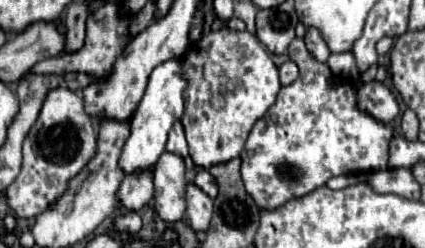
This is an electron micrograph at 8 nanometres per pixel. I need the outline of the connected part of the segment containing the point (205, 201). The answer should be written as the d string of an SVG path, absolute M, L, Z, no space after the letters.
M193 183L187 185L187 219L195 231L207 231L213 215L213 199Z

